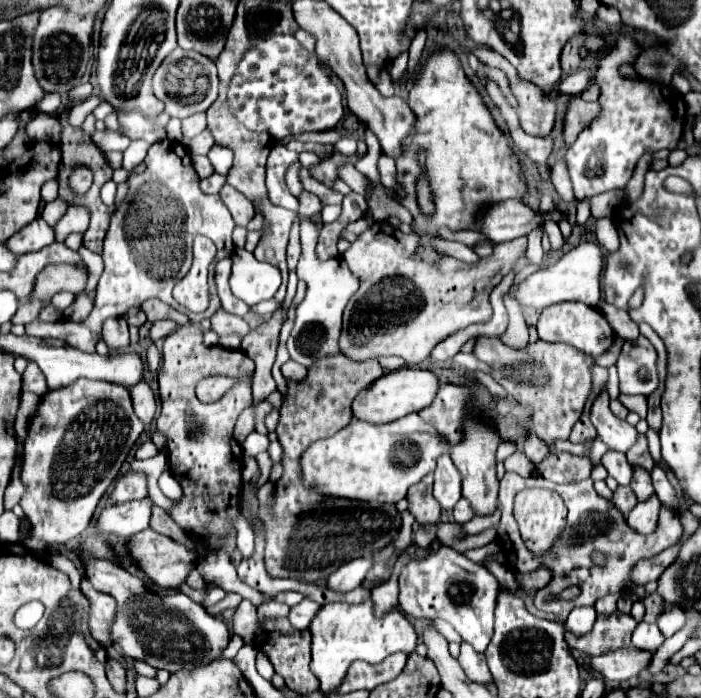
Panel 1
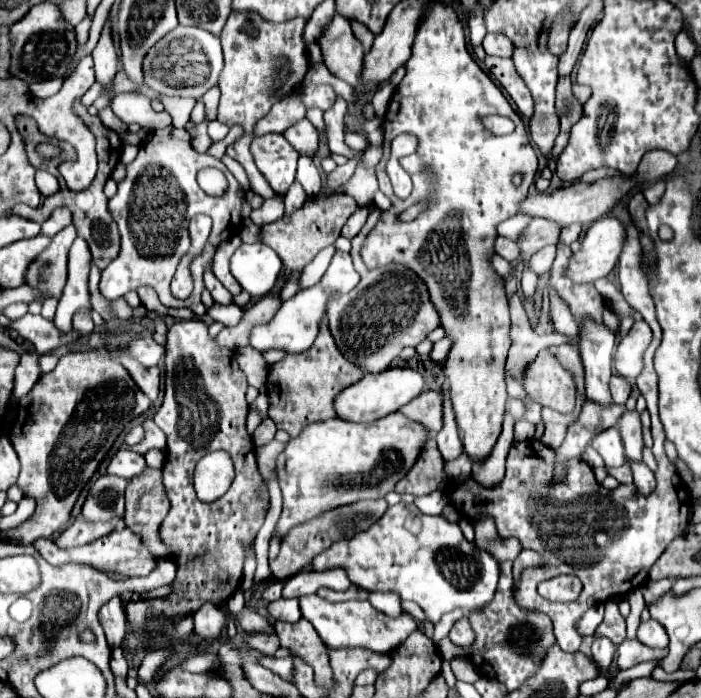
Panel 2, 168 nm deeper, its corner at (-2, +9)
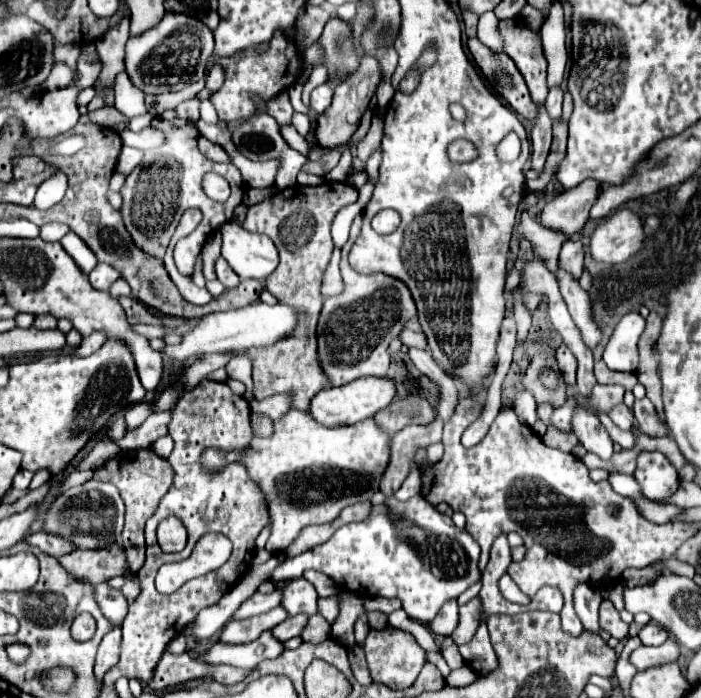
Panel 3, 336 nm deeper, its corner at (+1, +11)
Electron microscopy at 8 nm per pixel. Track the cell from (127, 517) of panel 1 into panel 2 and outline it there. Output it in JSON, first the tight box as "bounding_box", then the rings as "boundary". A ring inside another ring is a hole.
{"bounding_box":[53,519,123,549],"boundary":[[[75,519],[71,525],[67,525],[67,529],[63,529],[53,543],[61,549],[71,549],[77,545],[85,545],[91,543],[103,535],[107,535],[109,531],[121,527],[123,521],[121,519],[113,519],[109,523],[85,523],[83,519]]]}

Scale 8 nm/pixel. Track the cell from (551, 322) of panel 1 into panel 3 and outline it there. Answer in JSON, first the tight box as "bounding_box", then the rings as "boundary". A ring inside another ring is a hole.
{"bounding_box":[558,239,584,281],"boundary":[[[568,239],[568,241],[562,245],[558,263],[560,263],[560,267],[562,267],[564,271],[572,273],[572,277],[578,281],[580,275],[582,275],[582,269],[584,269],[584,245],[582,245],[580,241]]]}

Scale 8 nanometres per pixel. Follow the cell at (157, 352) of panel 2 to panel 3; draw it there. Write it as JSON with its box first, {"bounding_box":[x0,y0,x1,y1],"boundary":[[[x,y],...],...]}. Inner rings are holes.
{"bounding_box":[160,301,298,361],"boundary":[[[256,301],[254,305],[236,309],[236,311],[226,311],[226,313],[212,313],[202,317],[202,321],[182,335],[182,343],[178,345],[164,345],[160,353],[172,361],[186,361],[192,359],[200,353],[214,353],[214,351],[242,351],[250,347],[270,347],[276,341],[282,341],[290,337],[296,329],[298,313],[294,307],[276,303],[276,305],[266,305],[262,301]]]}

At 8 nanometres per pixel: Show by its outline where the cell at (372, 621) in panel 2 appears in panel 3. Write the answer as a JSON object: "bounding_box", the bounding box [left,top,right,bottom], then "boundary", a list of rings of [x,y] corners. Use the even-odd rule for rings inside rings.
{"bounding_box":[282,577,318,617],"boundary":[[[304,577],[292,579],[288,581],[288,585],[284,585],[284,599],[282,599],[282,607],[290,613],[290,615],[298,615],[304,613],[308,617],[318,615],[318,593],[312,587],[312,583],[308,583]]]}

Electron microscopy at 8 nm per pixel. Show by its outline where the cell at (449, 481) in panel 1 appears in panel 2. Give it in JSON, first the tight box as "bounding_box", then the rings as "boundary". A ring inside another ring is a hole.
{"bounding_box":[435,387,463,461],"boundary":[[[447,387],[441,389],[443,395],[443,431],[439,431],[435,435],[435,441],[439,445],[439,451],[443,455],[445,461],[459,457],[459,453],[463,451],[463,443],[459,439],[459,431],[457,431],[457,421],[455,421],[455,411],[449,399],[449,391]]]}

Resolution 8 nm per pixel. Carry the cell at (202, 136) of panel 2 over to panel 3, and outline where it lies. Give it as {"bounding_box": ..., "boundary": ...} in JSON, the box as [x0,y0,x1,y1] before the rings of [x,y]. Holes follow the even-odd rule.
{"bounding_box":[206,65,224,93],"boundary":[[[214,65],[214,67],[210,69],[208,77],[206,77],[206,89],[208,89],[210,93],[216,93],[216,91],[220,89],[222,81],[224,81],[224,71],[220,69],[220,65]]]}

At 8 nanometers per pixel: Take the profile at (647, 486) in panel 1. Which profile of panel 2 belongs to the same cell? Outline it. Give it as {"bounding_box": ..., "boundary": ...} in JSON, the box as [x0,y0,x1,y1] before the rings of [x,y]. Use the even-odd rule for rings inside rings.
{"bounding_box":[617,411,643,461],"boundary":[[[625,411],[623,417],[617,421],[623,445],[625,445],[625,455],[641,461],[641,449],[643,449],[643,437],[641,437],[641,419],[637,411]]]}

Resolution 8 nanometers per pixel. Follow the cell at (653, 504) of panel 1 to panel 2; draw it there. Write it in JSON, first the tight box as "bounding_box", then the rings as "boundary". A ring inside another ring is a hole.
{"bounding_box":[627,459,655,493],"boundary":[[[627,459],[627,463],[631,465],[633,479],[635,479],[639,491],[641,491],[641,493],[651,491],[651,487],[655,485],[655,481],[653,481],[653,479],[655,479],[655,477],[653,477],[653,471],[651,471],[645,463],[641,463],[641,461],[631,461],[631,459]]]}

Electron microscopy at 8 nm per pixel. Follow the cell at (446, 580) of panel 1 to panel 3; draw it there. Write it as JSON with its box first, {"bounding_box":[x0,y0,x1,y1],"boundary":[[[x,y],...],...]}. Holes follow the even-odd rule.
{"bounding_box":[272,495,482,625],"boundary":[[[422,495],[412,497],[404,503],[396,501],[394,497],[388,497],[386,503],[374,505],[366,521],[348,523],[340,527],[326,543],[300,553],[294,559],[286,559],[272,573],[272,581],[276,583],[290,581],[302,577],[302,573],[308,569],[316,569],[328,575],[330,579],[334,579],[342,589],[356,593],[360,597],[376,597],[376,595],[398,597],[402,601],[402,609],[408,613],[410,619],[428,625],[446,601],[456,599],[470,585],[482,579],[482,571],[478,569],[478,559],[480,559],[480,547],[476,545],[476,541],[464,529],[458,529],[448,515],[438,513],[434,505],[428,503]]]}

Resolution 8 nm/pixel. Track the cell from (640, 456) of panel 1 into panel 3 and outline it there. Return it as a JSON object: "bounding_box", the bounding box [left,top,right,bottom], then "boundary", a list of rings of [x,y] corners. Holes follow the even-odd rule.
{"bounding_box":[632,397,668,437],"boundary":[[[648,397],[636,401],[634,407],[632,407],[632,411],[634,411],[634,417],[636,417],[638,429],[640,429],[644,435],[648,435],[648,437],[664,437],[664,435],[668,435],[666,425],[662,425],[662,423],[658,421],[656,409],[654,409],[654,405],[650,403]]]}

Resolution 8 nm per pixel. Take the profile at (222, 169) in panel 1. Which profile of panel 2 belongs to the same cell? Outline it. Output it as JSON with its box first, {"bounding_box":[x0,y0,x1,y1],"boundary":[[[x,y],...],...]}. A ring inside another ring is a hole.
{"bounding_box":[207,119,229,141],"boundary":[[[213,119],[213,121],[207,123],[207,131],[209,131],[209,137],[211,137],[213,141],[219,141],[219,139],[223,139],[223,137],[229,133],[229,127],[227,127],[225,123]]]}

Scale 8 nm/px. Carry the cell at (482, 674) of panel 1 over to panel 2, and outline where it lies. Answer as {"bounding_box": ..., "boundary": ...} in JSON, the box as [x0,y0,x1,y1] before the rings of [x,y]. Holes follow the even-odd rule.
{"bounding_box":[449,617,475,645],"boundary":[[[461,617],[459,621],[455,621],[453,629],[449,631],[449,639],[451,639],[455,645],[467,645],[467,643],[473,643],[475,633],[471,631],[471,625],[467,623],[467,617]]]}

